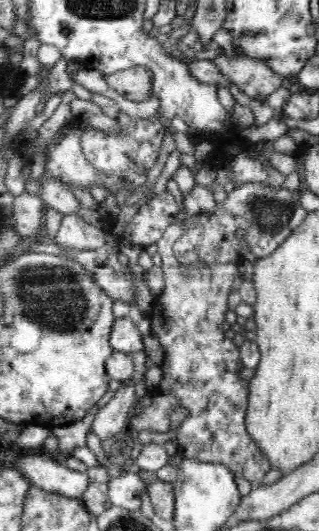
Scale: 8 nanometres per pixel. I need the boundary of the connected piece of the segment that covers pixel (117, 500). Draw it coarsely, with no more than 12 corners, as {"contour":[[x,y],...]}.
{"contour":[[123,470],[110,478],[112,506],[141,509],[146,485],[140,474]]}

